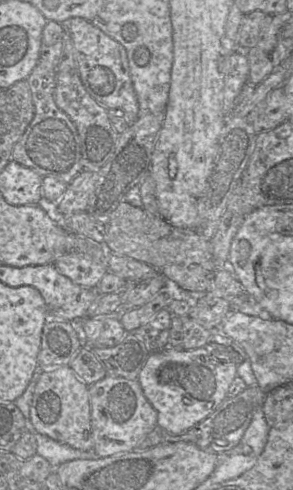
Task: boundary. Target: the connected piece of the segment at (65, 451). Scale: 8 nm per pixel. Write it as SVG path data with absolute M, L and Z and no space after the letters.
M36 435L36 439L36 454L45 458L54 468L72 460L99 458L92 449L78 450L45 435Z

